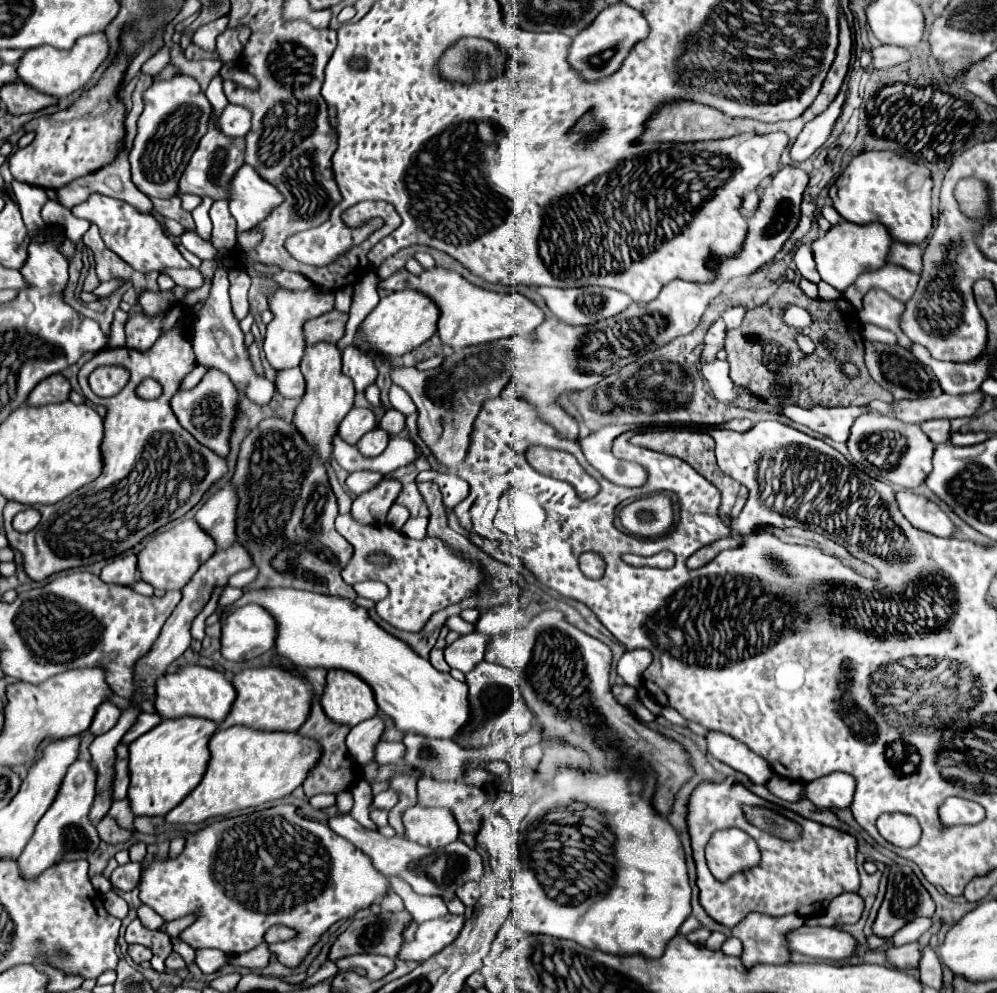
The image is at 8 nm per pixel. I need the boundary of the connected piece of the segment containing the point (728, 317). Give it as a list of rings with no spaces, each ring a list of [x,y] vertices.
[[[733,307],[733,309],[725,311],[725,313],[723,313],[723,321],[725,321],[727,329],[739,327],[741,321],[743,321],[743,315],[745,315],[745,309],[743,309],[743,307]]]

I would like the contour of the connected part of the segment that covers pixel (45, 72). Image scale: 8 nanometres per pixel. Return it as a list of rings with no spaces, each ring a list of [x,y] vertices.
[[[93,33],[93,35],[85,35],[81,37],[71,49],[67,51],[57,51],[49,45],[43,47],[35,47],[23,53],[23,57],[17,63],[17,75],[23,83],[31,85],[33,89],[53,95],[53,97],[67,97],[77,89],[83,89],[89,81],[89,77],[93,75],[93,71],[99,67],[99,63],[105,59],[107,55],[107,41],[103,33]]]

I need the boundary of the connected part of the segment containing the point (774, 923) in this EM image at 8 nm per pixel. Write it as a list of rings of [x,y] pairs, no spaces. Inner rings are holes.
[[[749,913],[745,921],[733,927],[733,935],[743,943],[743,963],[747,967],[755,963],[781,965],[789,961],[789,949],[785,949],[785,929],[797,929],[805,921],[799,915],[773,917],[765,913]]]

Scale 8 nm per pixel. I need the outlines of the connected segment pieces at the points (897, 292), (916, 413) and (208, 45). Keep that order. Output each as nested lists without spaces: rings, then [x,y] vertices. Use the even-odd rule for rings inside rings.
[[[883,265],[873,273],[863,273],[857,281],[845,291],[845,295],[865,295],[869,289],[883,289],[895,299],[907,303],[917,287],[919,275],[897,265]]]
[[[981,391],[969,393],[969,395],[939,395],[939,397],[927,397],[927,399],[915,399],[915,401],[871,401],[867,407],[875,413],[895,417],[905,423],[923,423],[927,419],[955,419],[955,417],[971,417],[977,413],[977,407],[981,403]]]
[[[225,15],[206,25],[201,25],[195,31],[193,45],[201,47],[201,49],[207,49],[207,51],[215,51],[215,37],[227,28],[228,22],[229,17]]]

